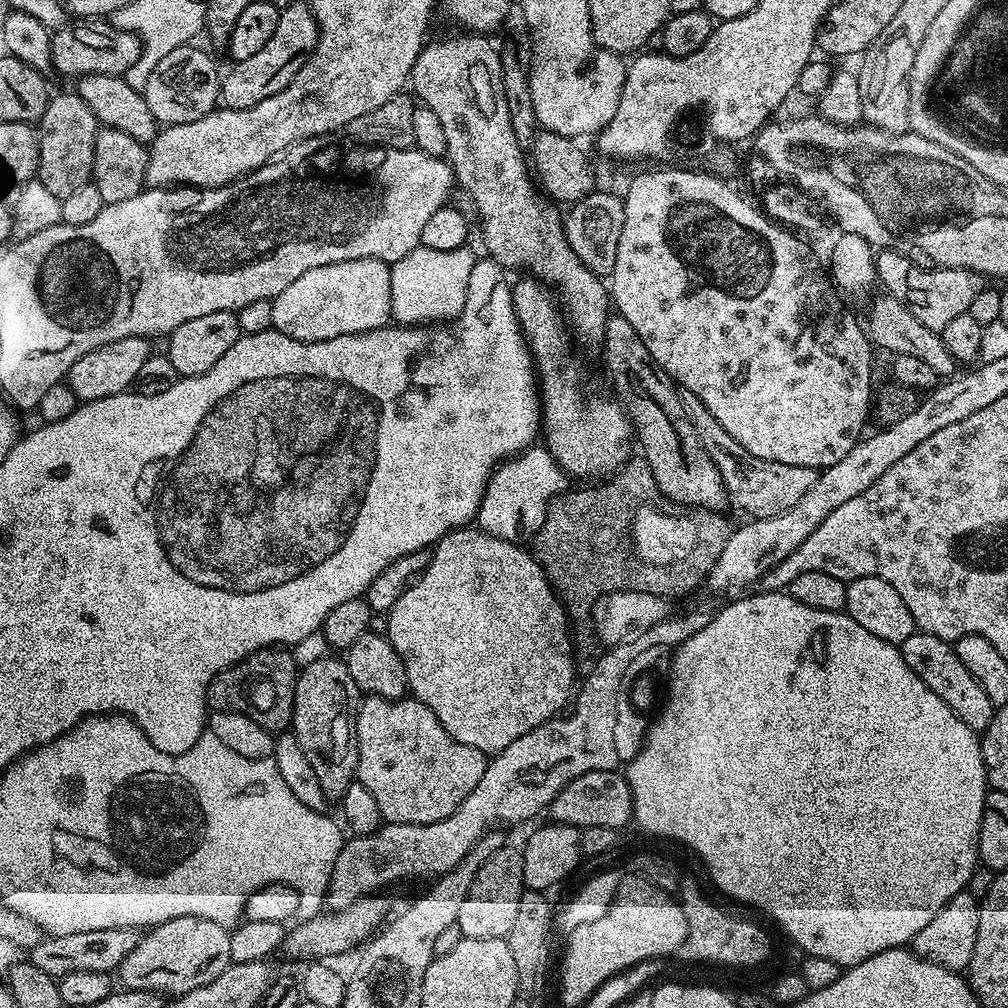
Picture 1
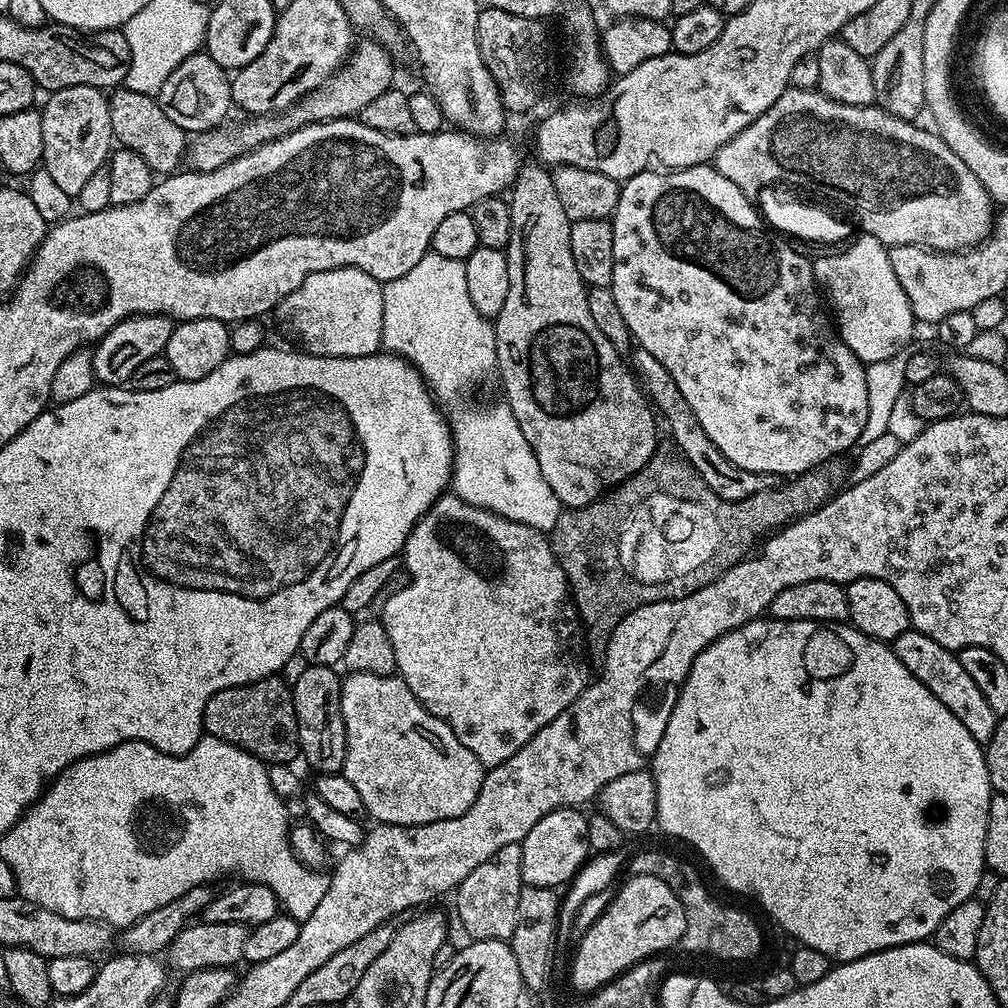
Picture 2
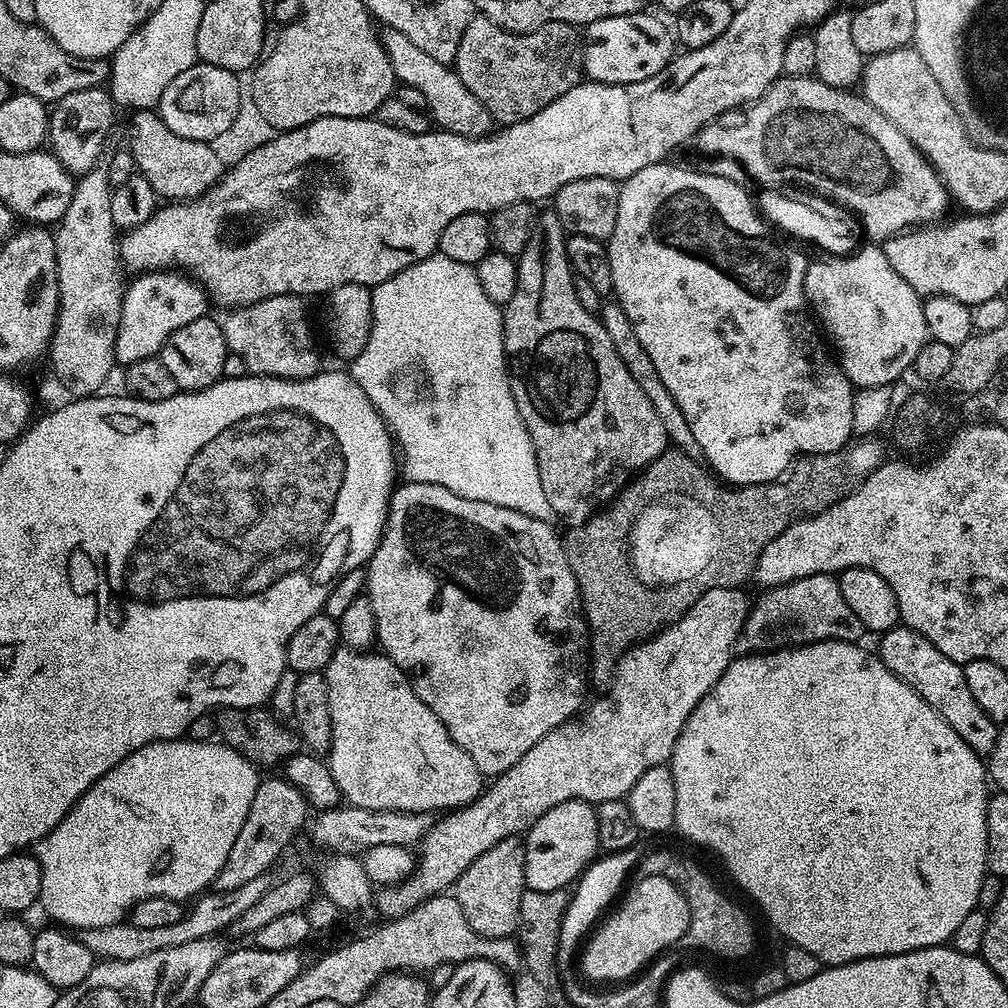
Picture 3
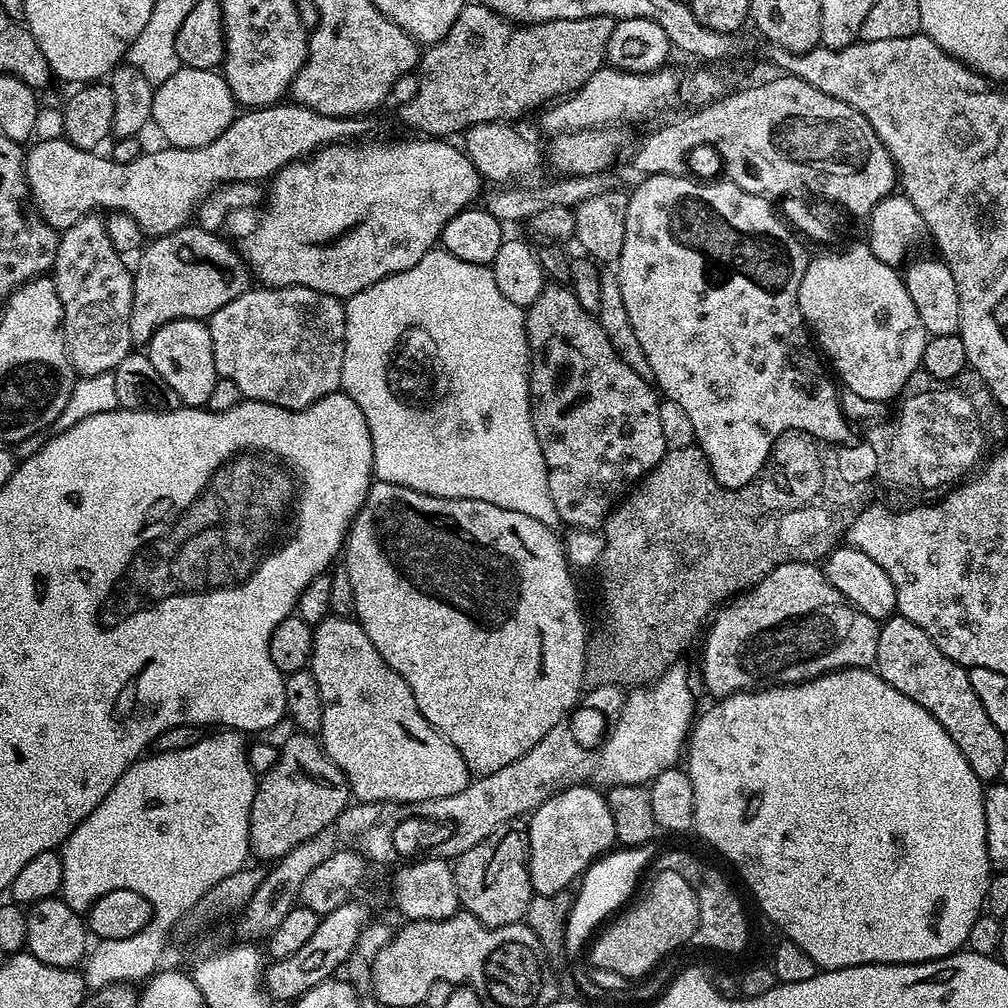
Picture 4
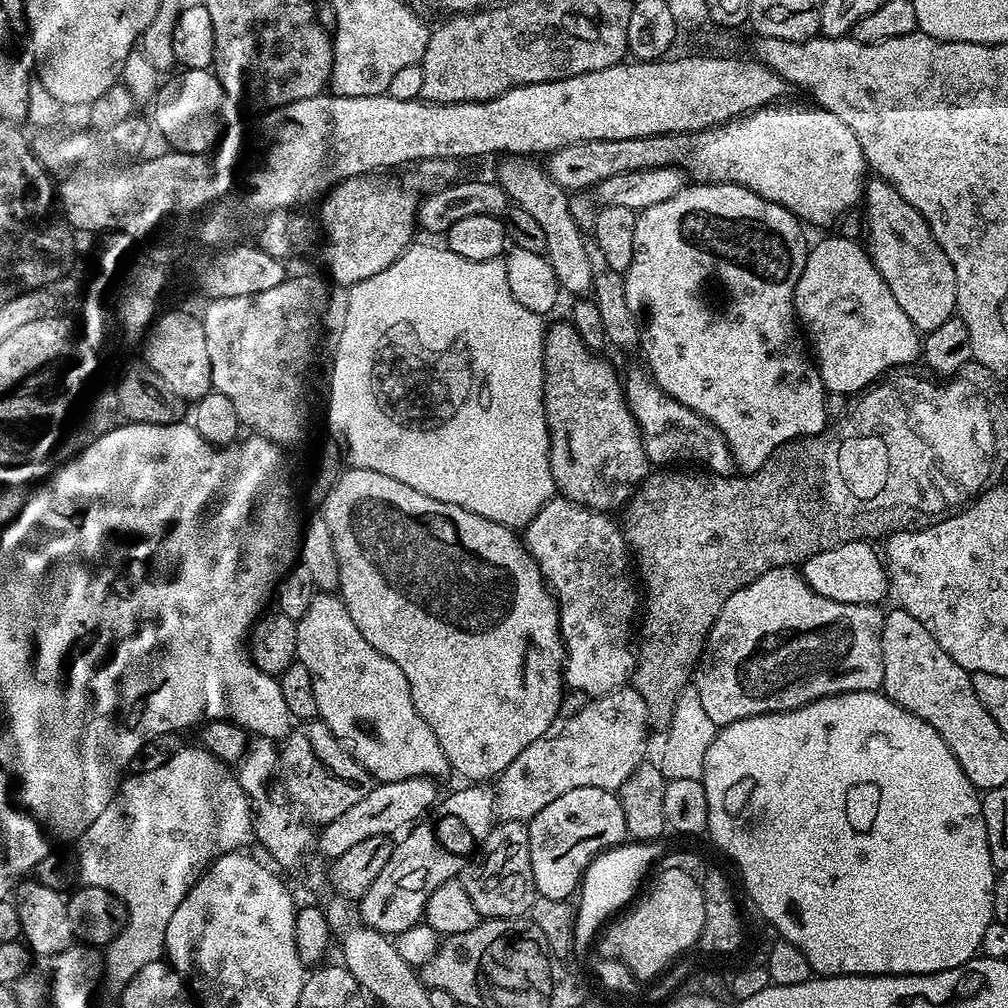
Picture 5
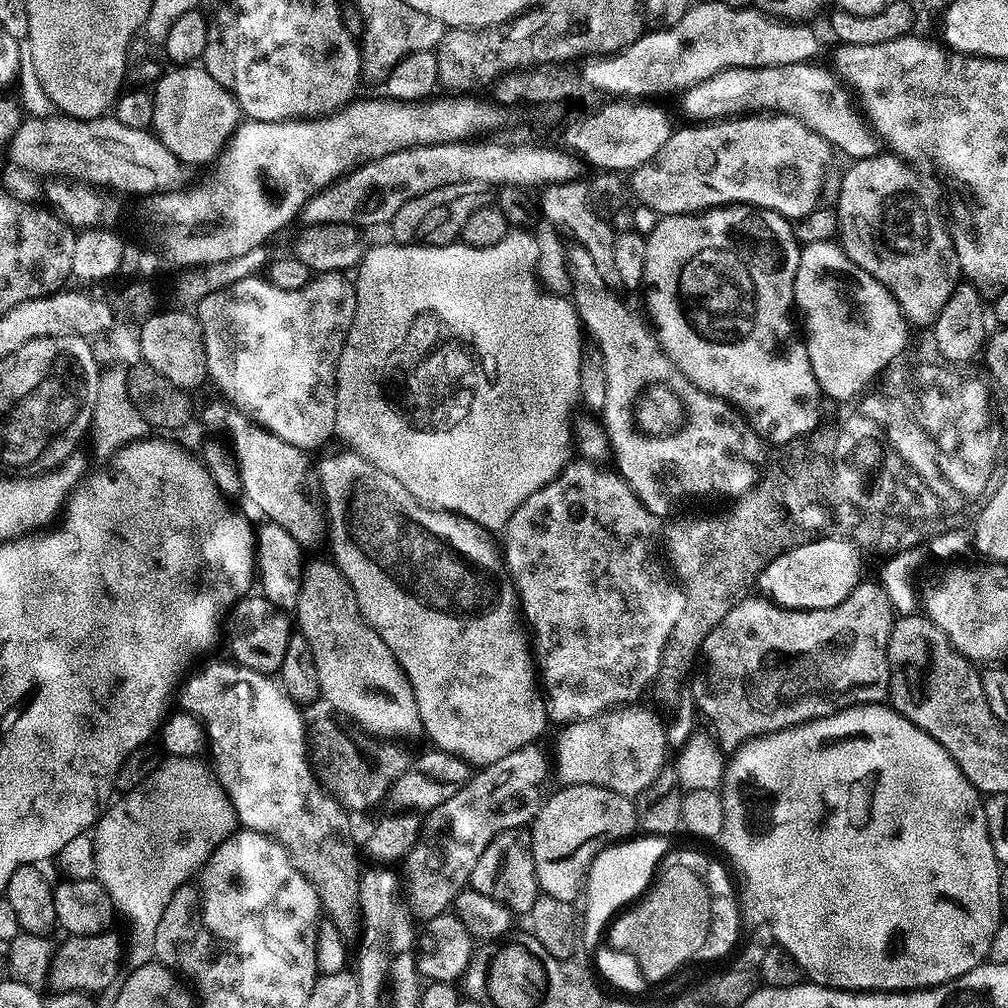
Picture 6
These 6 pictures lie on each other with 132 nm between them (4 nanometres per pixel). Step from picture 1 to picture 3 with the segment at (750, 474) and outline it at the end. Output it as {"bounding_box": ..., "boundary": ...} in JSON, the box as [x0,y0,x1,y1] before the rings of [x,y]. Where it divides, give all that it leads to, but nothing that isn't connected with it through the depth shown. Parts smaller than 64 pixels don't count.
{"bounding_box":[598,302,700,457],"boundary":[[[609,302],[601,307],[598,315],[600,325],[606,330],[606,334],[610,334],[610,342],[614,342],[614,350],[618,350],[618,358],[622,358],[626,370],[630,370],[630,374],[634,377],[634,382],[638,382],[642,394],[646,394],[646,398],[650,398],[650,406],[654,406],[658,418],[662,418],[662,426],[666,430],[669,441],[680,451],[685,452],[687,456],[699,457],[700,447],[698,442],[694,442],[694,434],[690,434],[690,422],[686,422],[686,414],[682,414],[682,410],[678,406],[678,402],[674,402],[670,390],[666,390],[666,386],[662,386],[662,378],[658,378],[658,370],[654,370],[654,362],[650,362],[650,354],[646,354],[646,350],[642,350],[642,342],[638,342],[638,334],[634,334],[634,326],[630,322],[629,316],[626,315],[626,310],[622,310],[620,304]]]}

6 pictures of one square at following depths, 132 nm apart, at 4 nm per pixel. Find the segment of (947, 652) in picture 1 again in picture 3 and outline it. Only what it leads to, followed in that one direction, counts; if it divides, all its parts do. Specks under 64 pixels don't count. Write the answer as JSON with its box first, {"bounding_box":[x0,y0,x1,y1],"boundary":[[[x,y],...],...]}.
{"bounding_box":[879,628,998,758],"boundary":[[[891,628],[883,633],[879,640],[880,661],[899,680],[906,682],[910,690],[917,692],[945,720],[950,730],[954,730],[954,734],[958,734],[958,738],[962,738],[962,742],[970,746],[970,750],[974,750],[982,758],[987,758],[994,750],[998,726],[986,714],[986,710],[982,710],[982,706],[974,702],[974,694],[970,694],[970,686],[966,686],[966,674],[961,664],[946,658],[946,654],[942,654],[942,650],[934,646],[934,642],[922,638],[922,634],[918,634],[913,628]]]}

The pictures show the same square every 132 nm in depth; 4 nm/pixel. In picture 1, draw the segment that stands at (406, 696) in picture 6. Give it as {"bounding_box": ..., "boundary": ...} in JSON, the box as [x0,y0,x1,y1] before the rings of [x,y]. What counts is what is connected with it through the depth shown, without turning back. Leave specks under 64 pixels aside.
{"bounding_box":[356,695,488,824],"boundary":[[[365,695],[356,710],[356,749],[356,780],[374,794],[381,817],[389,824],[429,824],[454,814],[470,790],[478,786],[478,778],[482,778],[488,765],[483,752],[450,738],[442,722],[438,722],[429,708],[415,698],[387,700],[381,696]]]}

